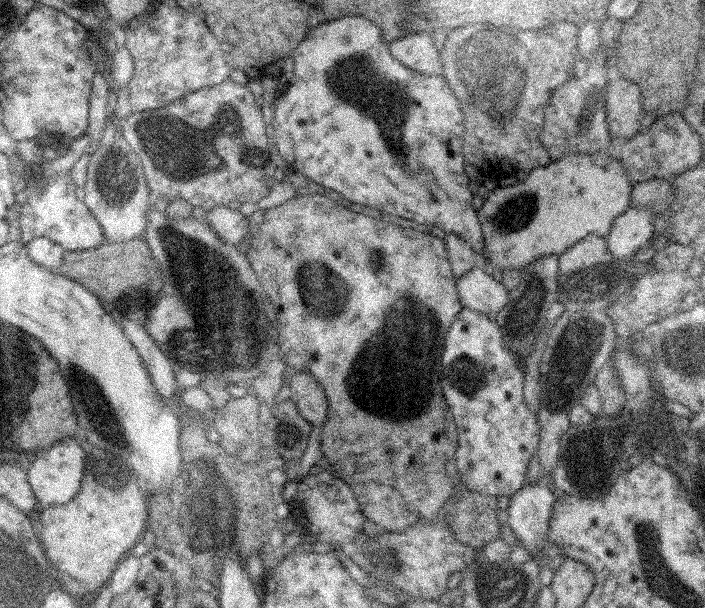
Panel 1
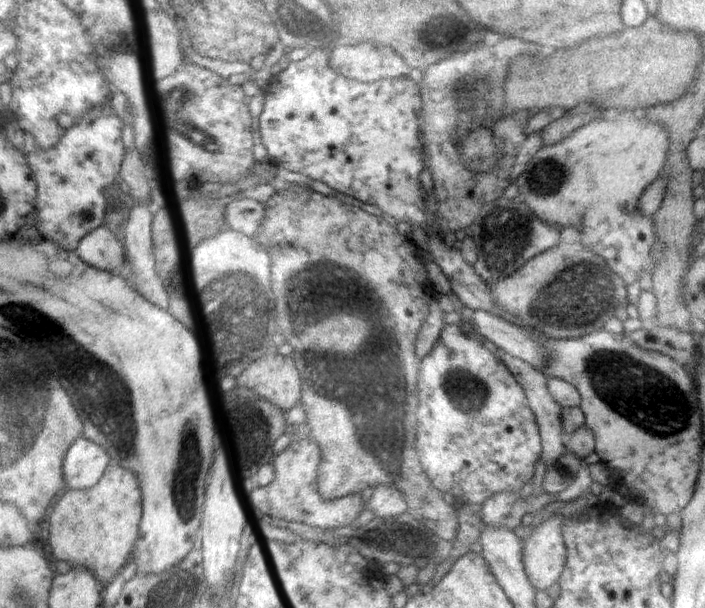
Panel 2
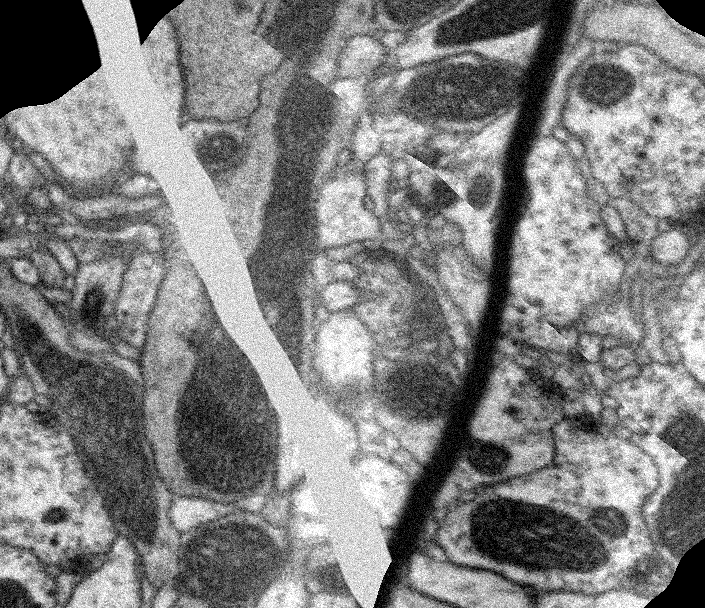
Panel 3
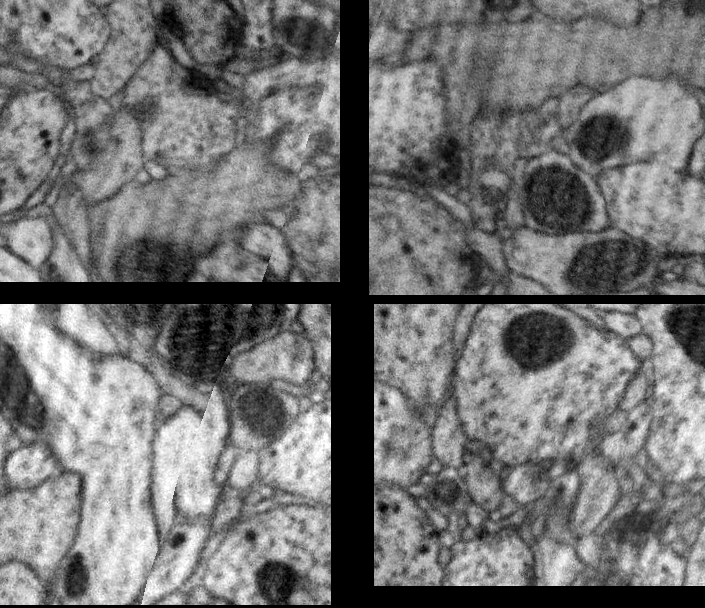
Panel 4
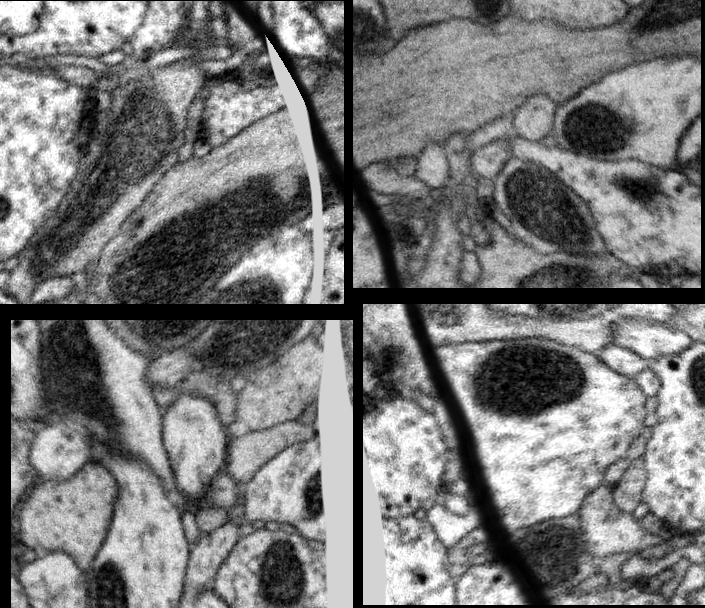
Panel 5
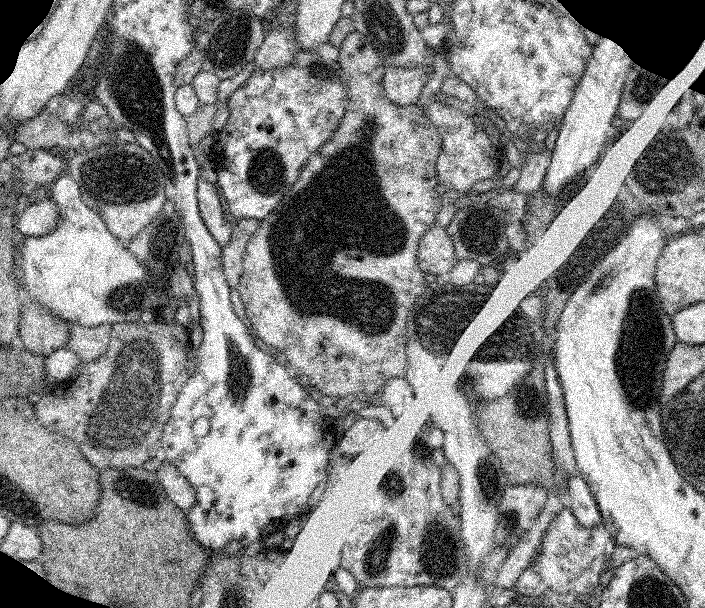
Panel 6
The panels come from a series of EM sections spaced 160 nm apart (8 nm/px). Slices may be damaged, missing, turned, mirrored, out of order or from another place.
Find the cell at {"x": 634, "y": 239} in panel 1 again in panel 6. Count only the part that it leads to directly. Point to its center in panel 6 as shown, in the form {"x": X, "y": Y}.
{"x": 38, "y": 217}

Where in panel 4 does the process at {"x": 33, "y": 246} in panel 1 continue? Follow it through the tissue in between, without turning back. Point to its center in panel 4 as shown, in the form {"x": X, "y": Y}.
{"x": 30, "y": 239}

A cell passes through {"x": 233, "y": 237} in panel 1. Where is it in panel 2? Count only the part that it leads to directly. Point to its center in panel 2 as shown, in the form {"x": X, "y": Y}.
{"x": 247, "y": 215}

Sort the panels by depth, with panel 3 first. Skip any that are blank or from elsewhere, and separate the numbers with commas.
3, 5, 4, 2, 6, 1

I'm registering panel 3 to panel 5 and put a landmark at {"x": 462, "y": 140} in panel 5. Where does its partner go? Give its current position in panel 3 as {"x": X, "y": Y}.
{"x": 359, "y": 147}

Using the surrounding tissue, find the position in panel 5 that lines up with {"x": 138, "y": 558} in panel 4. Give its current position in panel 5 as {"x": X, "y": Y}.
{"x": 173, "y": 557}

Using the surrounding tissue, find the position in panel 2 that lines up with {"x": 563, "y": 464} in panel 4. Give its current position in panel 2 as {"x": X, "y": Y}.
{"x": 520, "y": 510}

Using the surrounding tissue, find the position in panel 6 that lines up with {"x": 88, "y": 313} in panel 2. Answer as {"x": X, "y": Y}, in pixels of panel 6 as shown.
{"x": 621, "y": 448}

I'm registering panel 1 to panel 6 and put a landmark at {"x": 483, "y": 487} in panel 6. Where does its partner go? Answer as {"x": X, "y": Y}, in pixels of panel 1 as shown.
{"x": 151, "y": 210}

